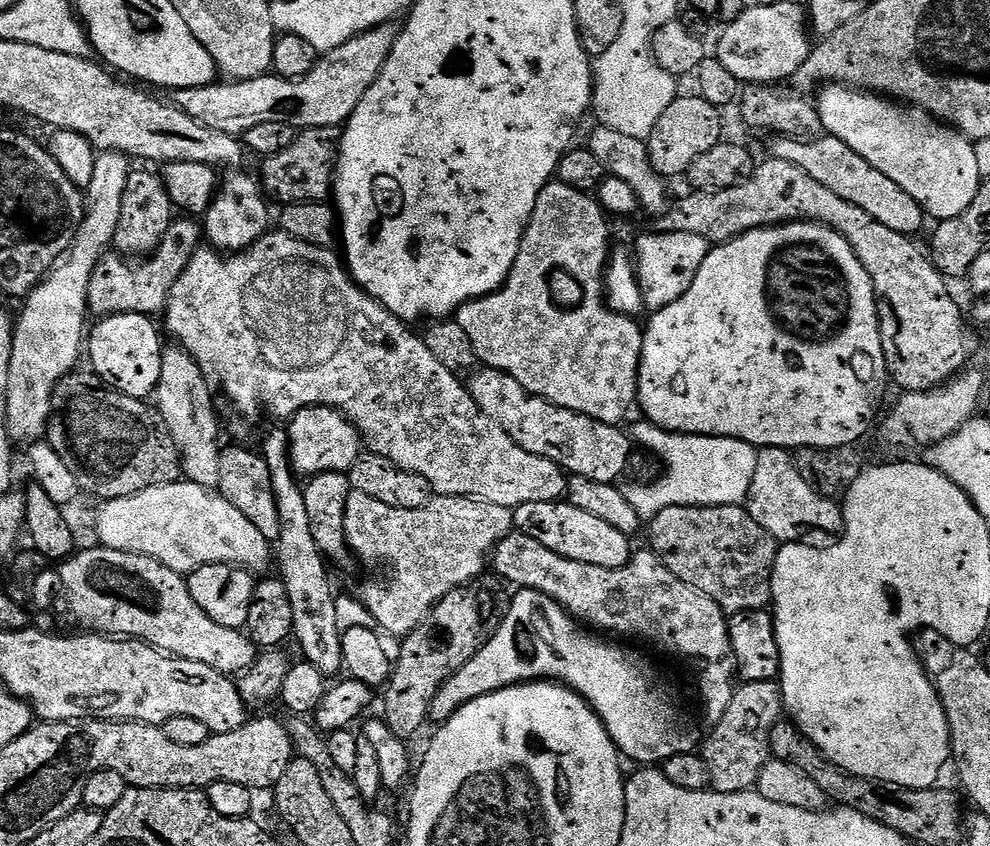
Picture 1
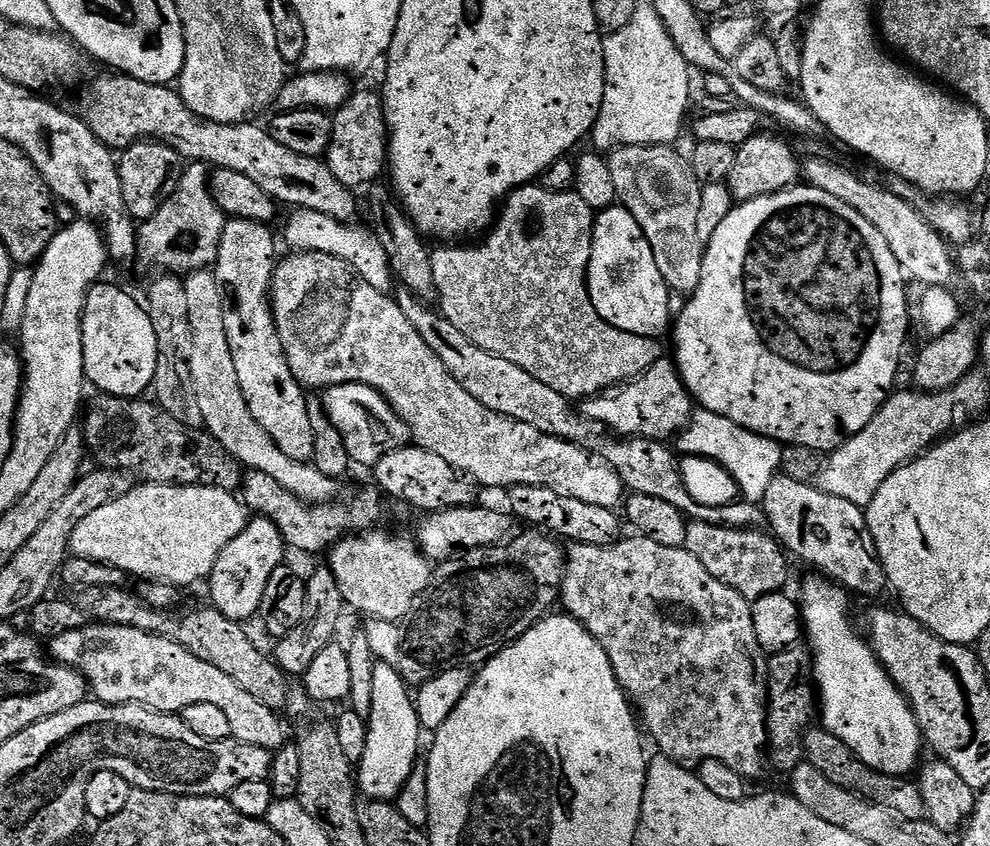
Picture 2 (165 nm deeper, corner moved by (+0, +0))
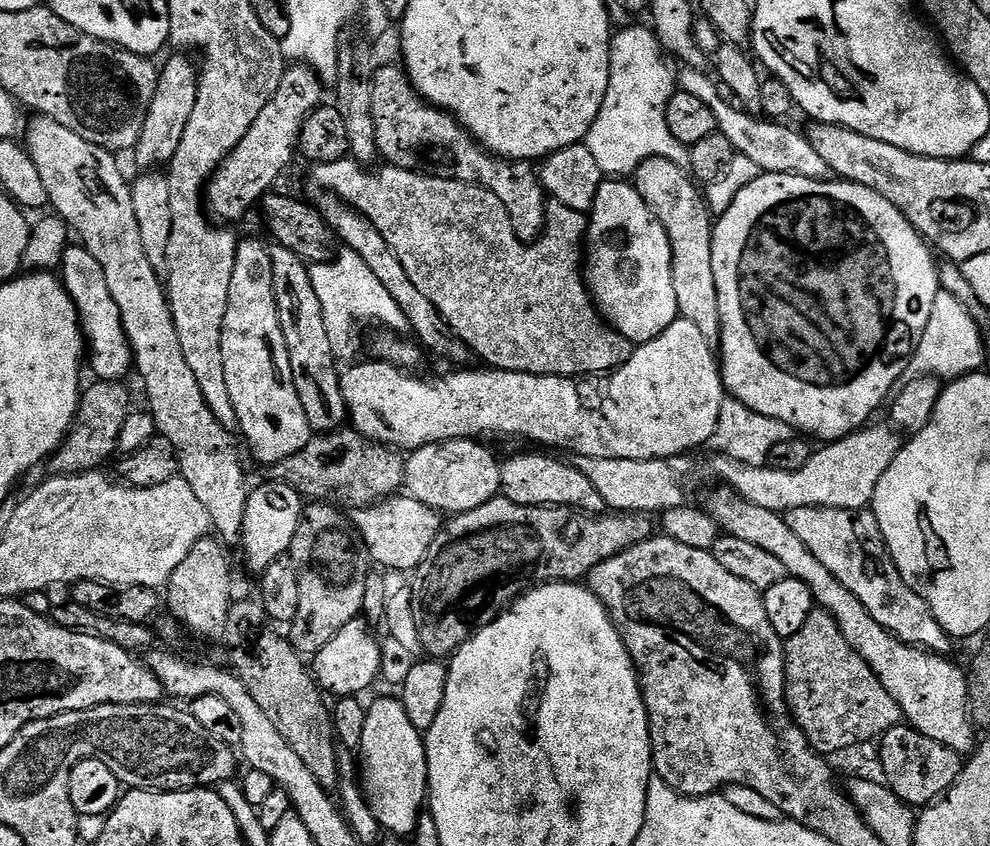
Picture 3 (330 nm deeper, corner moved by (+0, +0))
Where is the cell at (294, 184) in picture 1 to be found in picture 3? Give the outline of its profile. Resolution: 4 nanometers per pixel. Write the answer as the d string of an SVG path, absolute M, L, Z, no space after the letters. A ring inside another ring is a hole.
M399 63L384 64L377 67L374 74L374 98L376 99L376 145L383 157L393 168L423 169L424 160L433 160L436 165L430 168L431 175L441 176L443 180L461 180L467 184L476 184L480 188L490 190L502 206L506 206L506 214L510 214L510 222L514 226L514 234L521 242L530 245L536 243L544 234L548 225L548 205L550 197L544 191L544 184L540 180L537 165L530 160L506 160L496 156L488 149L483 148L479 142L469 134L465 128L456 121L454 116L445 112L443 108L436 108L429 104L417 92L412 79Z

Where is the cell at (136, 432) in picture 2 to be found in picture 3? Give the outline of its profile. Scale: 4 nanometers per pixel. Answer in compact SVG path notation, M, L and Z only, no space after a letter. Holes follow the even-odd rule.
M345 426L334 432L325 432L323 434L313 435L306 446L302 446L302 450L298 450L298 454L294 454L290 458L285 460L279 460L273 464L267 465L266 472L268 472L267 479L277 484L288 484L292 488L296 489L300 493L301 497L307 498L312 502L331 502L337 506L348 506L344 504L350 504L354 510L362 508L369 508L371 504L379 504L382 500L387 500L388 497L397 495L404 488L404 466L406 460L403 455L395 448L389 448L387 444L380 444L376 440L371 440L363 436L361 432L356 431L351 426Z

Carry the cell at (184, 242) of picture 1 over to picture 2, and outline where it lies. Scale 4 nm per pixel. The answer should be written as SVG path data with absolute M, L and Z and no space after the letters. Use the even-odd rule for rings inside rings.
M192 162L180 173L176 188L158 210L139 225L136 233L136 260L144 268L160 268L161 273L186 278L192 272L211 269L218 258L222 230L226 223L223 210L208 189L209 165Z

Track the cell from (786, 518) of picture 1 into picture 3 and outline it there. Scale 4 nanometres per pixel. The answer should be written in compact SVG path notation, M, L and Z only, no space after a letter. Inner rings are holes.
M799 508L786 516L790 530L810 546L810 554L854 594L865 606L878 626L890 630L902 642L922 648L925 652L951 653L954 641L938 626L938 618L917 592L910 590L894 566L890 550L882 538L875 511L855 508Z

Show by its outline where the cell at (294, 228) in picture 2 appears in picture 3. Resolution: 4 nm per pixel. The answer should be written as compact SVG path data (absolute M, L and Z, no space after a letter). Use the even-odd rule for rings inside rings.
M347 250L341 251L329 264L311 265L310 271L314 290L318 293L318 302L322 302L322 318L326 318L326 334L330 334L330 346L341 361L352 362L357 359L356 351L360 348L360 324L381 324L381 329L391 330L397 334L409 331L408 319L402 306L394 302L393 295L386 290L386 286L382 286L382 282L378 282L378 278L374 278L374 270L370 270L370 266L366 266L366 262L358 258L358 254Z

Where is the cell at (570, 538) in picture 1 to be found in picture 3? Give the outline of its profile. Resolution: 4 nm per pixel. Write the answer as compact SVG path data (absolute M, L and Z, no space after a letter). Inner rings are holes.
M544 450L532 451L536 452L520 452L501 463L500 490L506 499L518 502L518 506L542 504L546 508L577 508L579 512L589 514L605 511L606 505L602 494L598 494L598 486L594 486L594 482L590 482L590 478L575 463L567 464L566 461L559 460L564 458Z

